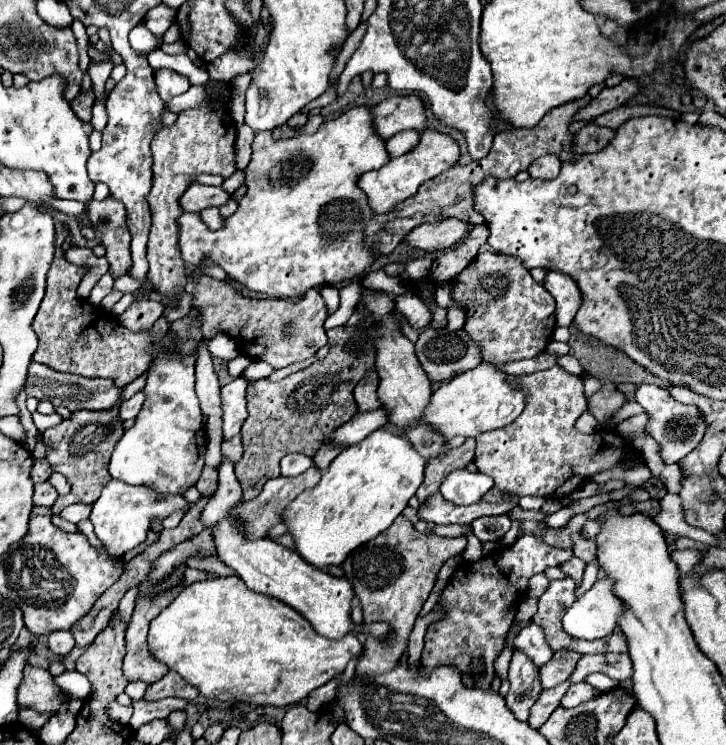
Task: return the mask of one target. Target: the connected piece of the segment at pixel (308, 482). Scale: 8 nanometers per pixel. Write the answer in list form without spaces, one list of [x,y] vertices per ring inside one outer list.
[[[314,466],[308,468],[306,472],[294,476],[294,478],[286,478],[286,476],[272,478],[272,480],[268,480],[268,482],[264,484],[262,492],[260,492],[256,498],[252,498],[252,500],[248,500],[248,502],[242,502],[238,508],[234,508],[234,510],[230,512],[230,516],[242,520],[242,524],[244,524],[244,532],[246,532],[246,538],[248,538],[248,540],[264,538],[264,536],[268,534],[268,528],[280,522],[280,514],[282,514],[282,510],[284,510],[284,508],[286,508],[286,506],[288,506],[298,494],[302,494],[304,490],[316,486],[318,482],[320,482],[320,470],[314,468]]]

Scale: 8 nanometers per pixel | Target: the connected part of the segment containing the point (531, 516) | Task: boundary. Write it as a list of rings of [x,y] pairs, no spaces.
[[[514,508],[512,514],[514,514],[514,516],[512,516],[514,520],[536,520],[538,522],[543,522],[547,517],[541,510],[518,510],[518,508]]]

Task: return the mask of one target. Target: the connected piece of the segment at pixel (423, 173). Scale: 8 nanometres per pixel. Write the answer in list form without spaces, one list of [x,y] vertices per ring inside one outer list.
[[[424,130],[424,132],[420,132],[418,144],[410,152],[388,160],[378,170],[360,174],[358,188],[364,190],[364,194],[368,198],[368,206],[376,214],[384,214],[384,212],[388,212],[388,208],[394,208],[396,204],[400,204],[400,200],[406,200],[408,196],[414,196],[418,186],[424,180],[430,180],[432,176],[438,176],[440,172],[444,172],[444,168],[452,168],[458,162],[458,156],[460,156],[460,148],[448,134],[440,134],[440,132],[434,132],[434,130]]]

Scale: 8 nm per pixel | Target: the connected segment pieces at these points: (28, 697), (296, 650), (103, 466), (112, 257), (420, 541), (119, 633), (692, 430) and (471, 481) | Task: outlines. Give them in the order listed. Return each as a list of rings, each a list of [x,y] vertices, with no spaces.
[[[30,664],[24,666],[24,676],[18,686],[18,706],[54,714],[60,710],[60,688],[54,686],[52,674],[48,670]]]
[[[226,576],[188,584],[150,622],[148,650],[190,686],[198,688],[204,698],[250,702],[256,706],[290,706],[306,700],[312,690],[342,674],[348,660],[362,652],[362,646],[352,632],[344,640],[328,640],[312,632],[308,620],[288,604],[248,590],[238,576]]]
[[[114,408],[112,410],[100,410],[100,412],[90,412],[90,410],[76,410],[72,412],[70,418],[62,420],[58,426],[48,428],[42,432],[42,440],[46,444],[46,460],[50,462],[54,472],[60,472],[68,478],[72,490],[66,496],[60,496],[52,512],[60,514],[62,508],[70,504],[94,504],[100,498],[100,492],[104,484],[110,482],[110,472],[108,472],[108,462],[110,454],[114,450],[116,440],[124,434],[122,422],[114,420]]]
[[[106,198],[104,202],[88,202],[88,216],[92,226],[100,230],[102,244],[106,246],[106,258],[114,278],[124,276],[132,266],[130,262],[130,232],[126,228],[126,208],[120,200]]]
[[[398,516],[388,530],[384,530],[368,544],[356,548],[356,552],[348,556],[342,568],[346,572],[346,578],[352,580],[354,592],[360,598],[360,604],[364,608],[364,622],[384,620],[392,624],[392,634],[388,636],[388,640],[372,640],[372,636],[368,636],[366,650],[356,666],[356,676],[378,676],[394,668],[394,664],[406,650],[408,632],[412,630],[416,616],[420,614],[428,594],[432,592],[442,564],[448,558],[462,554],[464,546],[464,536],[440,538],[432,534],[420,534],[404,516]]]
[[[116,616],[116,622],[114,622],[114,628],[106,628],[102,634],[96,636],[96,640],[88,646],[88,650],[78,658],[76,662],[76,670],[82,672],[90,684],[94,686],[94,698],[100,706],[106,706],[108,702],[116,700],[116,696],[120,692],[124,692],[128,680],[124,678],[122,674],[122,658],[126,654],[126,648],[124,648],[124,630],[126,626],[122,624],[120,616]]]
[[[656,384],[638,386],[634,400],[644,408],[644,412],[648,416],[646,432],[658,442],[658,446],[660,446],[658,452],[660,452],[664,464],[678,464],[686,454],[690,454],[694,448],[698,448],[698,444],[702,442],[702,438],[706,434],[706,422],[704,422],[702,412],[698,410],[698,406],[676,402],[664,388],[660,388]]]
[[[460,468],[444,478],[440,492],[446,500],[454,504],[478,504],[482,496],[492,488],[492,484],[494,480],[490,476]]]

